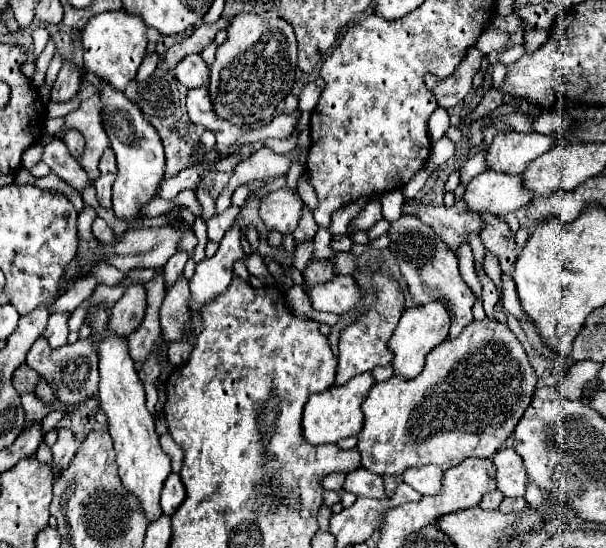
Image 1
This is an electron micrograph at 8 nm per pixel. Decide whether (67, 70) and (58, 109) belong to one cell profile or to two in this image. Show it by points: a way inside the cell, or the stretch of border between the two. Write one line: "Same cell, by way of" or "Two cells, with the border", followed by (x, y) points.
Two cells, with the border (50, 101), (54, 103), (70, 102), (79, 93)

